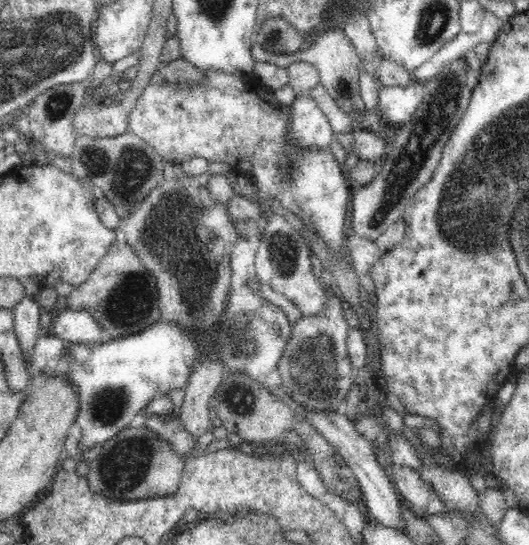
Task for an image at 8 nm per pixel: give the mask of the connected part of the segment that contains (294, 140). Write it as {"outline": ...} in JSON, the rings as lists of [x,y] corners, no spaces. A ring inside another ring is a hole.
{"outline":[[[297,97],[291,106],[292,118],[287,126],[291,147],[299,151],[329,147],[335,140],[334,131],[319,104],[313,98]]]}

